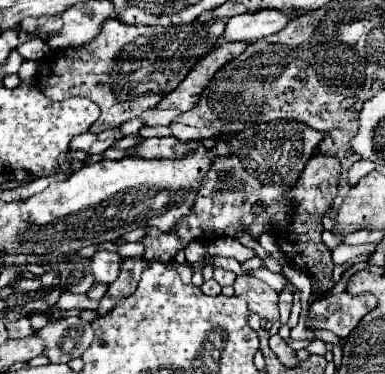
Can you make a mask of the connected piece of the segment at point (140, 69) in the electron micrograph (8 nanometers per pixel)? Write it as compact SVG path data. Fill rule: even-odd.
M108 18L102 22L100 34L90 40L88 44L82 44L78 48L66 48L54 52L54 56L40 60L40 74L36 74L38 88L44 96L52 100L64 100L72 94L80 94L90 98L100 106L100 118L90 126L92 134L100 134L104 130L114 130L122 126L124 122L140 116L148 108L154 108L160 98L164 98L168 92L172 92L188 74L192 68L192 62L196 58L202 58L214 44L218 44L218 36L224 30L224 20L210 20L204 24L188 24L188 26L124 26L122 22L116 22L114 18Z

